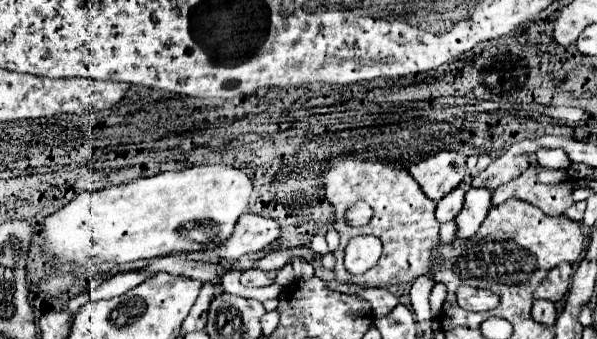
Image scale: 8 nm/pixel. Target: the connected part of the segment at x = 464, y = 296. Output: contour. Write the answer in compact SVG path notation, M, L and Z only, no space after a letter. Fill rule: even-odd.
M458 287L456 297L458 297L458 305L468 311L490 311L500 301L496 293L476 287Z

